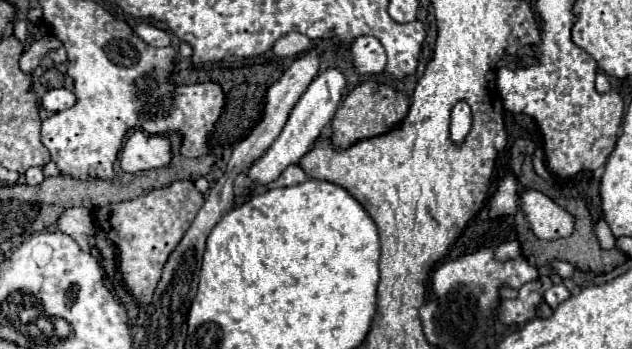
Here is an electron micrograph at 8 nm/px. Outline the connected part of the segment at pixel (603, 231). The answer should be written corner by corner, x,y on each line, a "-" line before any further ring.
600,217
600,221
596,223
596,235
598,235
598,241
600,241
600,247
602,249
614,249
614,243
616,243
616,237
612,235
610,227
606,225
606,221

